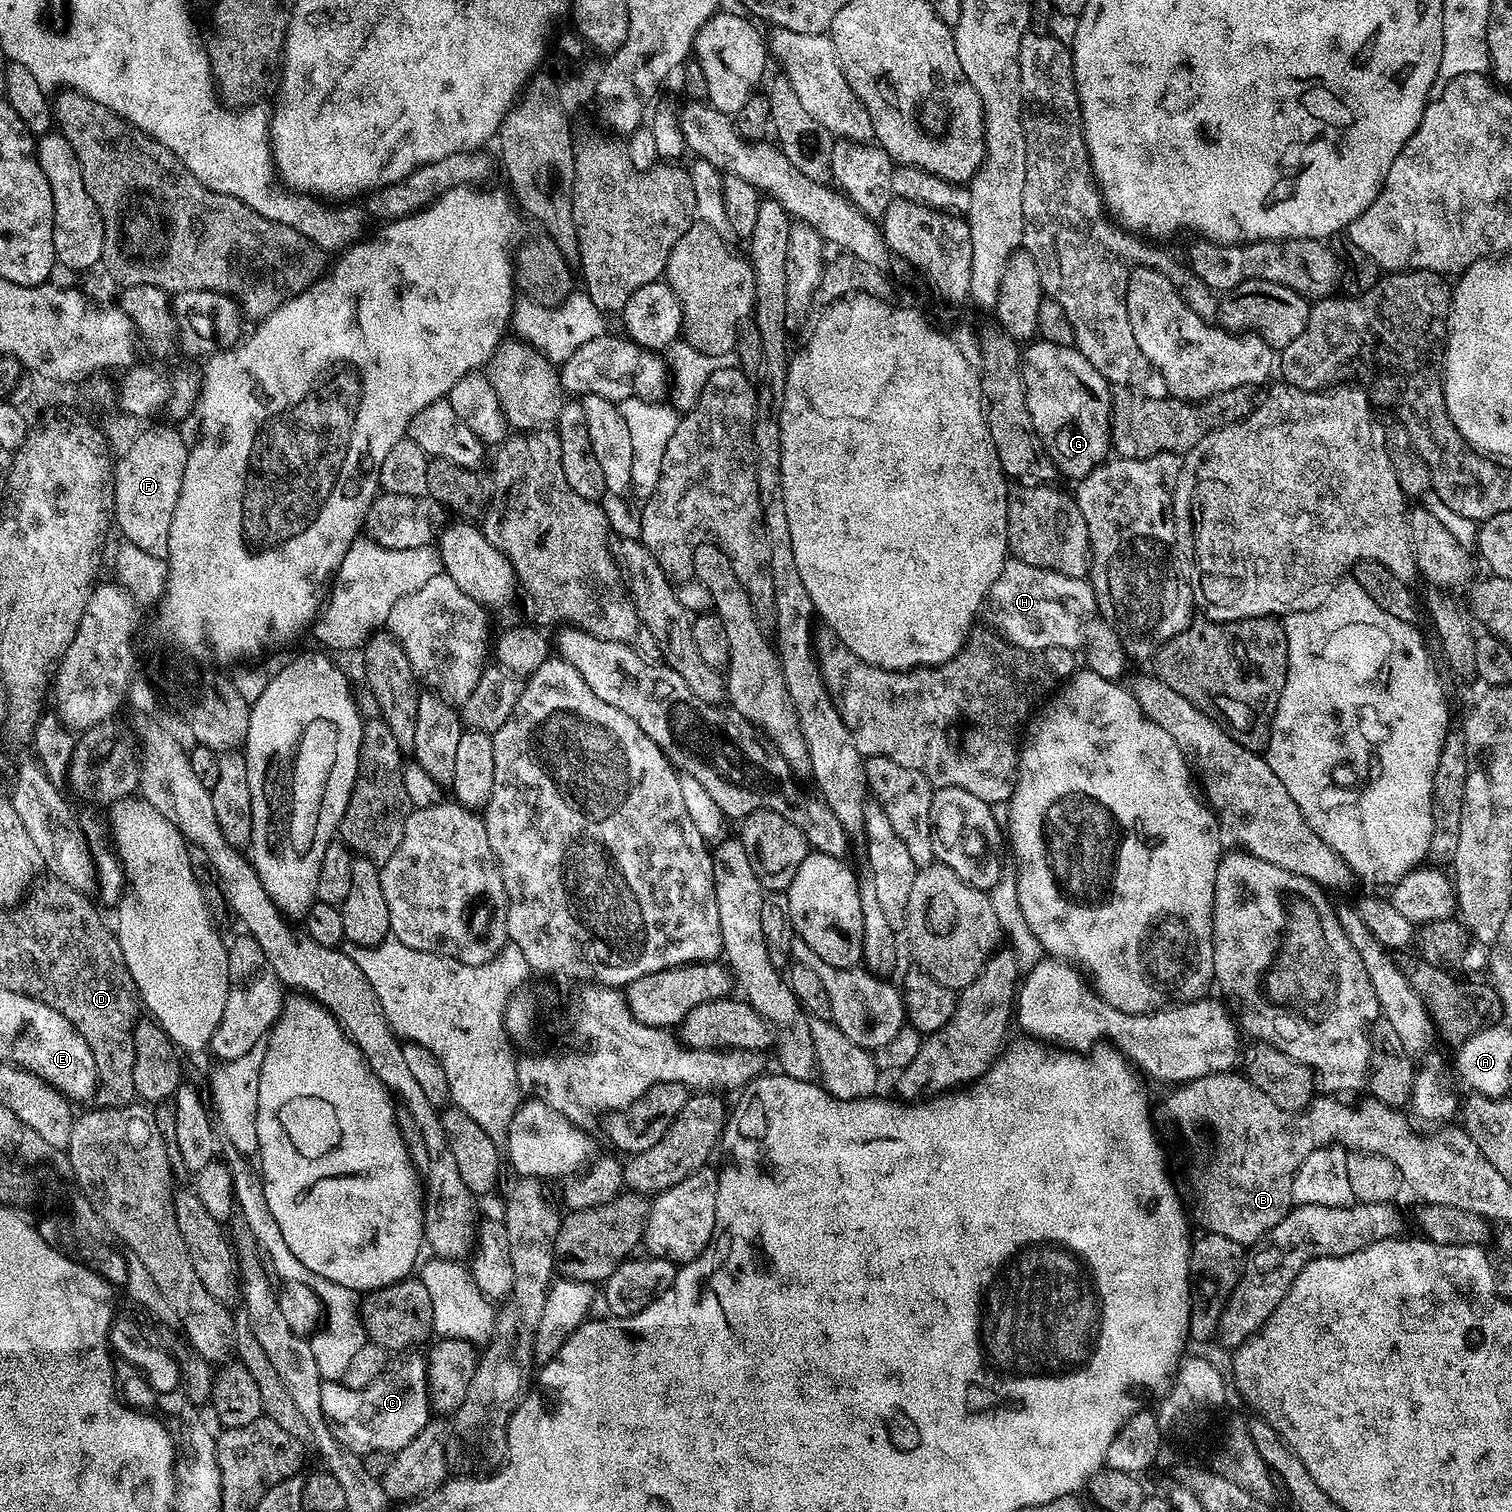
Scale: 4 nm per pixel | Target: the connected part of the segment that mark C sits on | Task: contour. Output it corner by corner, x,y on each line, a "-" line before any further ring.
408,1354
403,1357
401,1364
393,1363
382,1375
374,1382
370,1382
370,1386
366,1386
362,1390
350,1390
343,1382
324,1382
320,1386
320,1397
322,1398
322,1410
324,1411
324,1418
331,1427
331,1432
335,1436
338,1443
348,1448
352,1452
359,1454
367,1454
366,1452
388,1452
387,1454
395,1454
402,1450
408,1440
413,1439
419,1431
415,1428
415,1424
421,1424
425,1427
430,1421
430,1405
428,1403
428,1361
423,1355
412,1356
416,1354

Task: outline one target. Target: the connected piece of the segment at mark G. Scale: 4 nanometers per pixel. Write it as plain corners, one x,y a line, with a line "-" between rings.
1041,339
1029,343
1020,358
1020,377
1024,383
1026,406
1034,422
1034,430
1038,430
1044,449
1048,451
1048,457
1056,465
1056,471
1061,477
1083,478
1109,459
1112,444
1113,389
1107,378
1098,374
1098,370
1094,370
1094,366
1086,362
1086,358
1077,348
1058,346
1054,342

